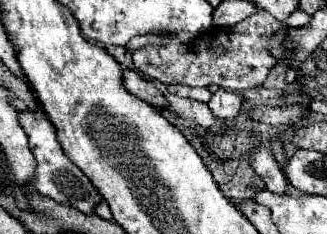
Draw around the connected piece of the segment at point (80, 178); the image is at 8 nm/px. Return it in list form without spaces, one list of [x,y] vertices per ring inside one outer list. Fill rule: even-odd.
[[[26,109],[26,111],[18,111],[20,117],[20,125],[26,131],[28,139],[30,139],[30,151],[36,157],[36,177],[34,177],[34,189],[58,203],[76,207],[84,213],[94,213],[96,203],[102,201],[102,197],[98,197],[98,191],[92,187],[90,179],[64,155],[58,139],[56,139],[56,129],[54,125],[46,119],[46,117],[38,117],[38,113],[34,109]]]

